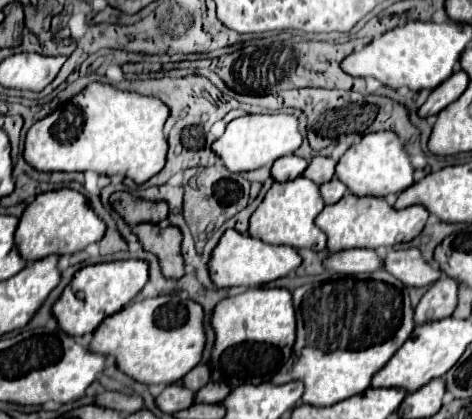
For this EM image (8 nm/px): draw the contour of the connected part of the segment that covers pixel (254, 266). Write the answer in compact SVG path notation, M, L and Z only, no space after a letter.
M226 230L218 246L212 252L210 276L218 288L232 286L262 286L282 276L288 276L302 264L298 250L290 246L274 246L252 238L250 234L240 234L238 230Z

